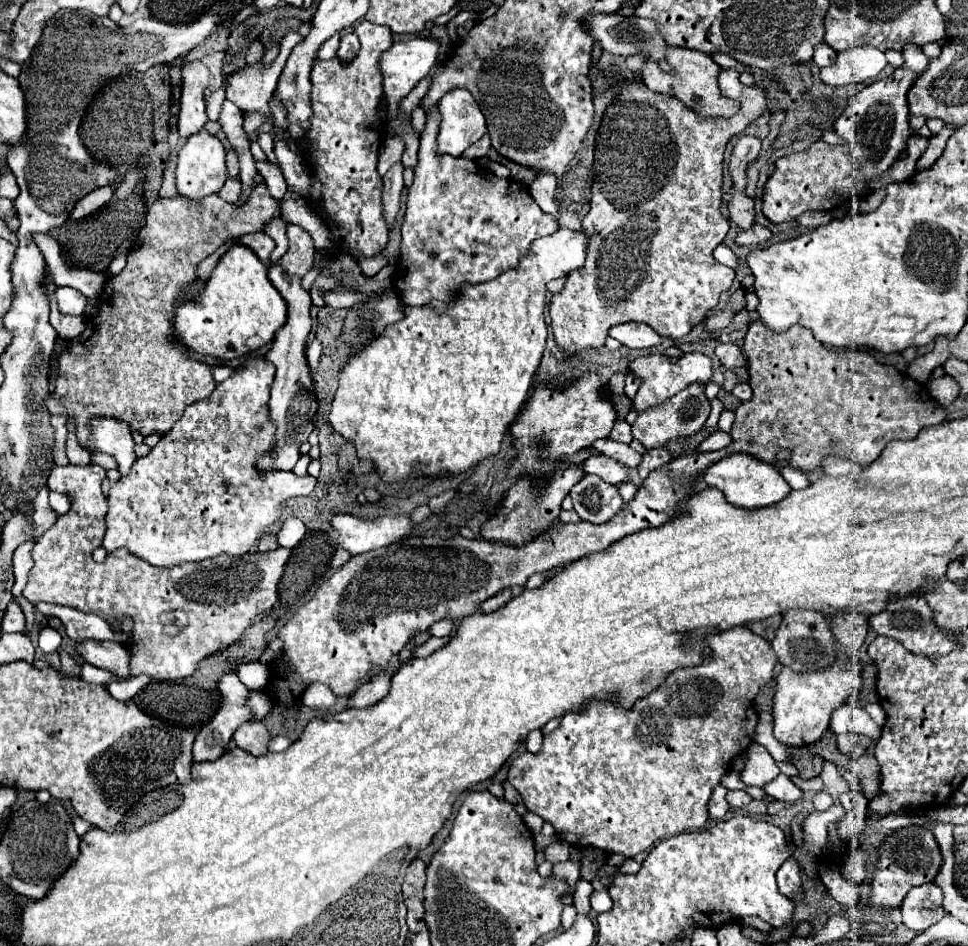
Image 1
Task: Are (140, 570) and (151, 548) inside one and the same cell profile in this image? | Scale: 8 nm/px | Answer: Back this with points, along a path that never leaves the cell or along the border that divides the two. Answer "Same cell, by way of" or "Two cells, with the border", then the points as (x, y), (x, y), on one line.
Two cells, with the border (108, 553), (120, 548), (128, 549), (132, 555), (136, 555), (146, 561), (146, 563), (156, 567), (171, 567), (180, 563), (202, 562), (205, 560)

